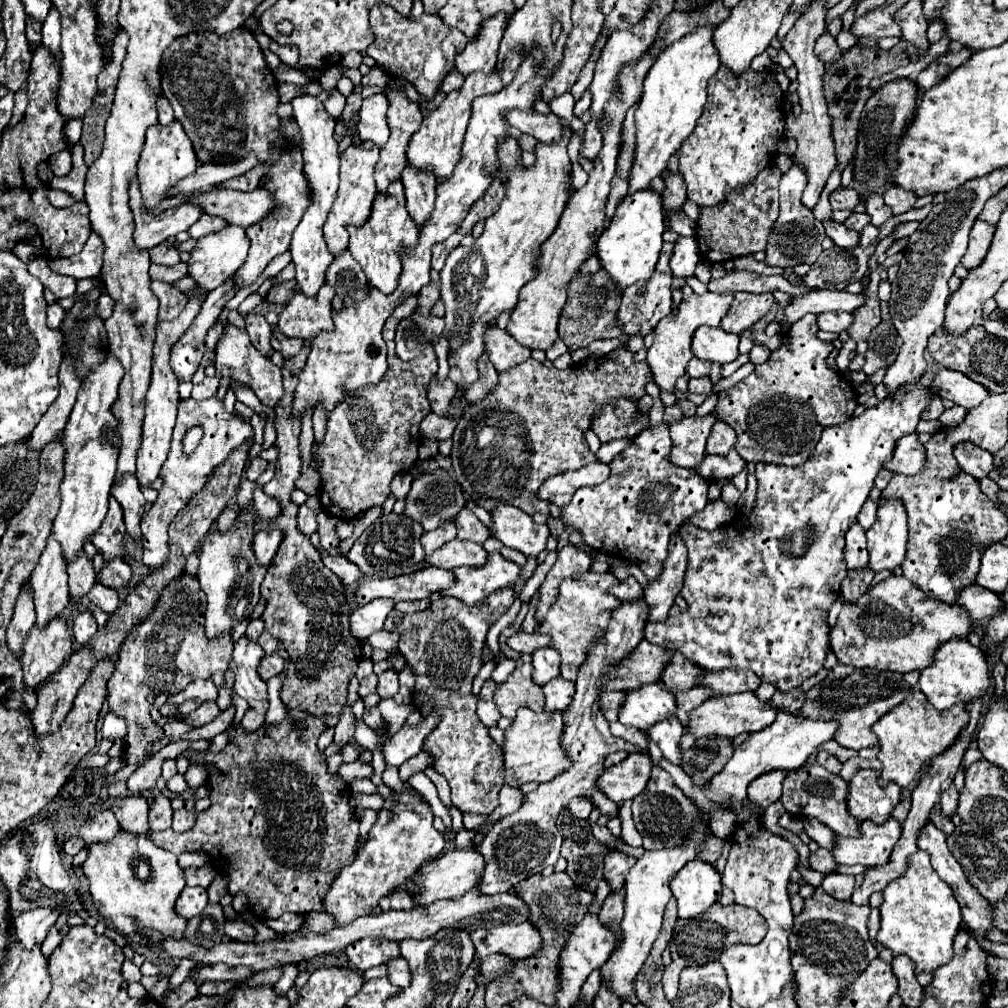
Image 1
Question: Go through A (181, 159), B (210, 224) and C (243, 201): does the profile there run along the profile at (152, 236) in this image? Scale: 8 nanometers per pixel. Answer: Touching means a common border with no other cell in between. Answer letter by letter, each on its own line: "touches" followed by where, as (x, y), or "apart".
A: touches (140, 193)
B: touches (195, 221)
C: touches (197, 206)

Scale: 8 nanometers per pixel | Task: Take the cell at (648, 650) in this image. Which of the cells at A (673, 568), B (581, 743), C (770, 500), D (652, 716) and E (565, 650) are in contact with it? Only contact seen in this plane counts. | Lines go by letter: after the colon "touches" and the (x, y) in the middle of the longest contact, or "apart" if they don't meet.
A: apart
B: touches (619, 663)
C: touches (657, 645)
D: touches (642, 685)
E: apart

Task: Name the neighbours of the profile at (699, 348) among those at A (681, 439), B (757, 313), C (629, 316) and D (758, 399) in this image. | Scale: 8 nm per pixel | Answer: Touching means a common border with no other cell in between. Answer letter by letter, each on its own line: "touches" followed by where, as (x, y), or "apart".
A: apart
B: touches (728, 331)
C: apart
D: apart

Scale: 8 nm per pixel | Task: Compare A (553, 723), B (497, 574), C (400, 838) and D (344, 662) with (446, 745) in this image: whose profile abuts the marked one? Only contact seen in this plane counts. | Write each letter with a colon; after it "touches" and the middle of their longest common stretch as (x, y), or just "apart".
A: touches (503, 763)
B: touches (481, 601)
C: apart
D: apart

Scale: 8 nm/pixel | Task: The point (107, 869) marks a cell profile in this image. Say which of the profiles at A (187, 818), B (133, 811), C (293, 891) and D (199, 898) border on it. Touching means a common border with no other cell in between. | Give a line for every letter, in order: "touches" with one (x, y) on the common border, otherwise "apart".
A: apart
B: touches (134, 834)
C: touches (161, 847)
D: touches (175, 905)

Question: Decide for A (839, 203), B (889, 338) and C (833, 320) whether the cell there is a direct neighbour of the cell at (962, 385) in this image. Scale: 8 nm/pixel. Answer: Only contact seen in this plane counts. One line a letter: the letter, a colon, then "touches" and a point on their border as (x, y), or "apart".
A: apart
B: apart
C: apart

